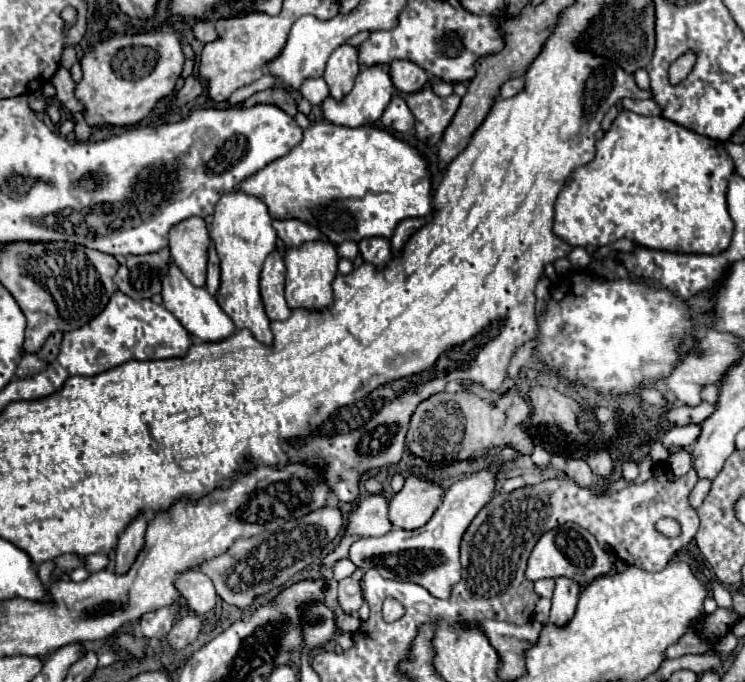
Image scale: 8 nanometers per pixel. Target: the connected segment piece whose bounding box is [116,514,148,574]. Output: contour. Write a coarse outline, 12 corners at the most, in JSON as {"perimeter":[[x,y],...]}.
{"perimeter":[[146,514],[118,536],[116,572],[124,574],[142,550]]}

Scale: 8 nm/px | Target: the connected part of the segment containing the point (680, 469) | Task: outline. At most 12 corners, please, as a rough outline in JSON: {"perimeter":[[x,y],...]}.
{"perimeter":[[681,449],[670,456],[668,466],[675,476],[693,468],[692,455]]}

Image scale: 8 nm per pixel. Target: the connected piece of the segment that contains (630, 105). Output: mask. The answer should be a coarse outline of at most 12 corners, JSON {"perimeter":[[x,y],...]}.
{"perimeter":[[624,98],[622,106],[644,116],[658,116],[660,106],[648,100]]}

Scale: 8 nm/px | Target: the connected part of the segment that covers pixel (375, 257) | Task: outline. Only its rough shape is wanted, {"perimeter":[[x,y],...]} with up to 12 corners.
{"perimeter":[[366,238],[358,242],[368,264],[386,264],[390,244],[386,238]]}

